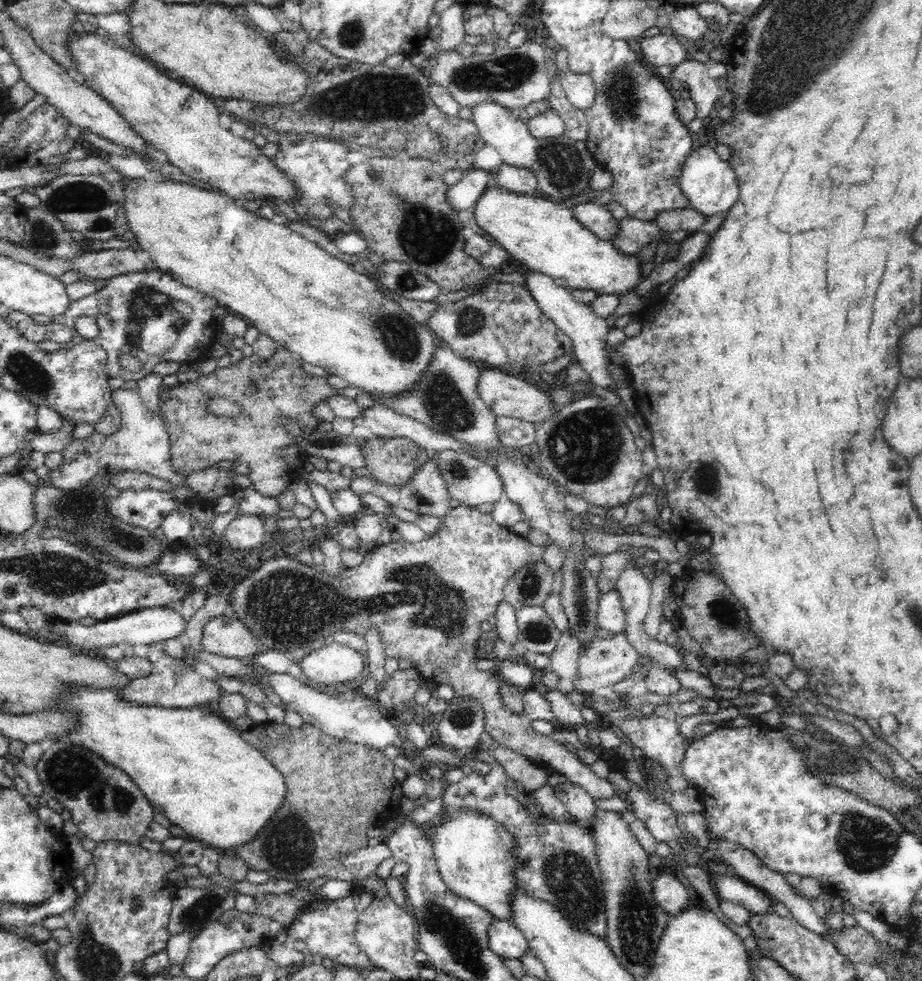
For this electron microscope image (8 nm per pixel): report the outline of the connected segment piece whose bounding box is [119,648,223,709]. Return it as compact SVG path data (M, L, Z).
M150 648L147 657L152 662L152 672L144 678L132 679L130 684L119 692L119 700L128 701L129 704L179 709L210 703L223 693L220 685L214 683L214 679L202 676L199 670L187 667L182 660L164 653L163 649L160 651Z

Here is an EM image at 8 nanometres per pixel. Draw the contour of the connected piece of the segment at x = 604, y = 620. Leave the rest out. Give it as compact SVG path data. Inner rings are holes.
M614 588L610 592L601 593L597 612L597 625L602 630L613 634L622 633L626 626L626 615L622 609L620 593Z

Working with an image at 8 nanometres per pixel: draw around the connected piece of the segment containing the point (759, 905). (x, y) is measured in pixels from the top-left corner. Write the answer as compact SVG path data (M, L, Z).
M733 874L720 876L720 878L716 880L716 890L719 890L720 899L730 900L736 904L741 904L748 912L751 912L752 915L773 911L772 906L776 903L762 889L744 883L742 879L739 879Z

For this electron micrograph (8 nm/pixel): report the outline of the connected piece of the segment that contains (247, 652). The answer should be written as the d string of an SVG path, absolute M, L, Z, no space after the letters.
M229 610L206 621L200 644L206 652L245 660L254 653L266 651L251 629L231 616Z

